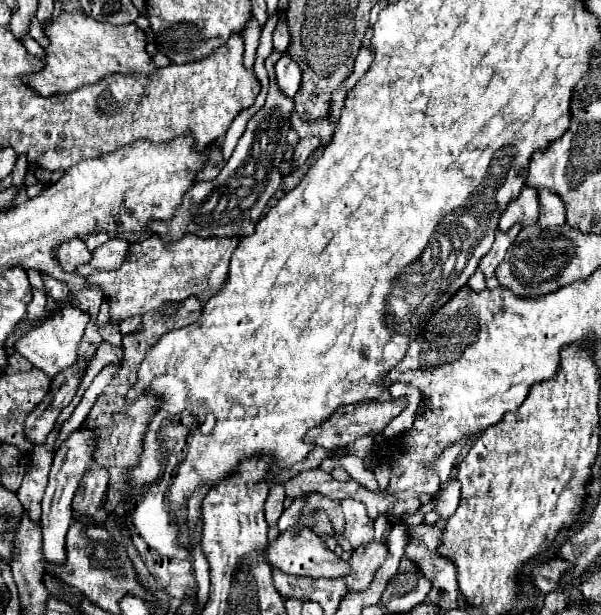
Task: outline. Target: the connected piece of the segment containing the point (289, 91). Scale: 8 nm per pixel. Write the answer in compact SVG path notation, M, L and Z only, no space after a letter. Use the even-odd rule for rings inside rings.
M283 53L275 65L275 71L277 71L277 83L283 89L283 93L287 97L293 97L301 83L301 69L297 67L297 63L293 63L293 59L287 53Z

